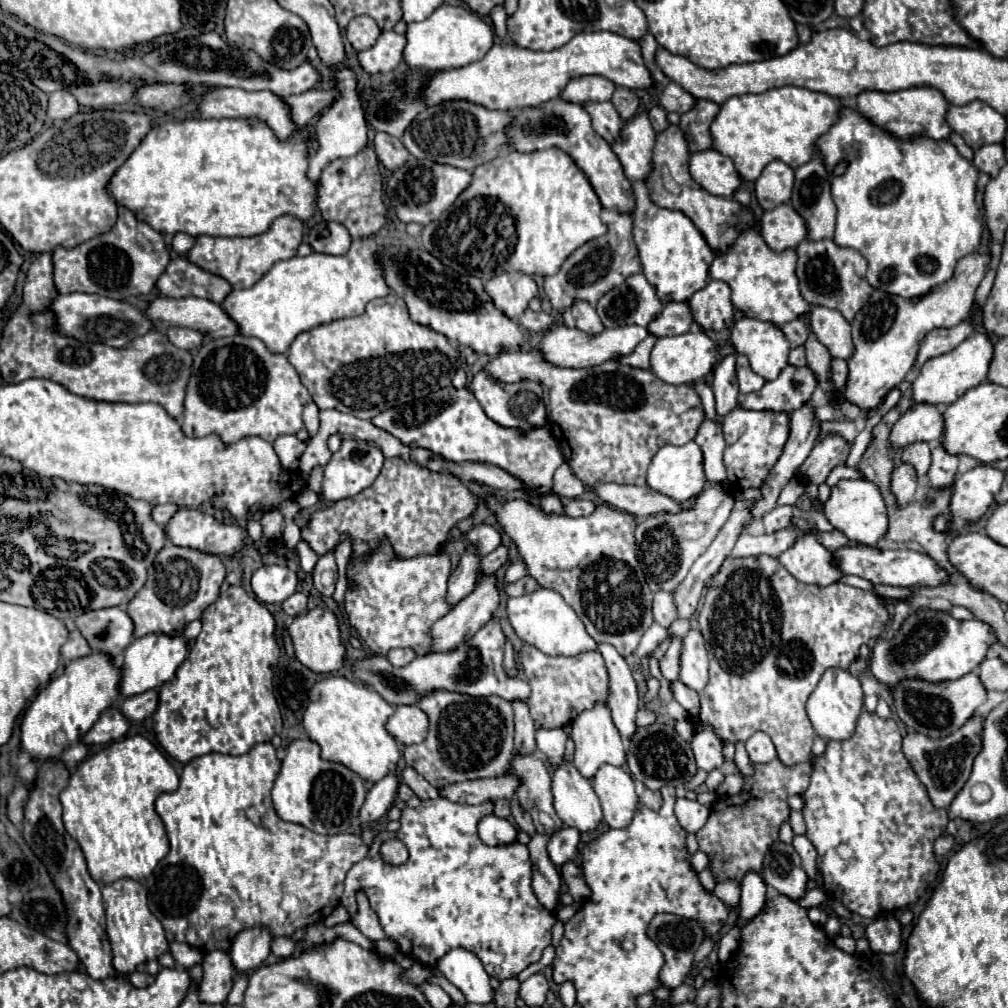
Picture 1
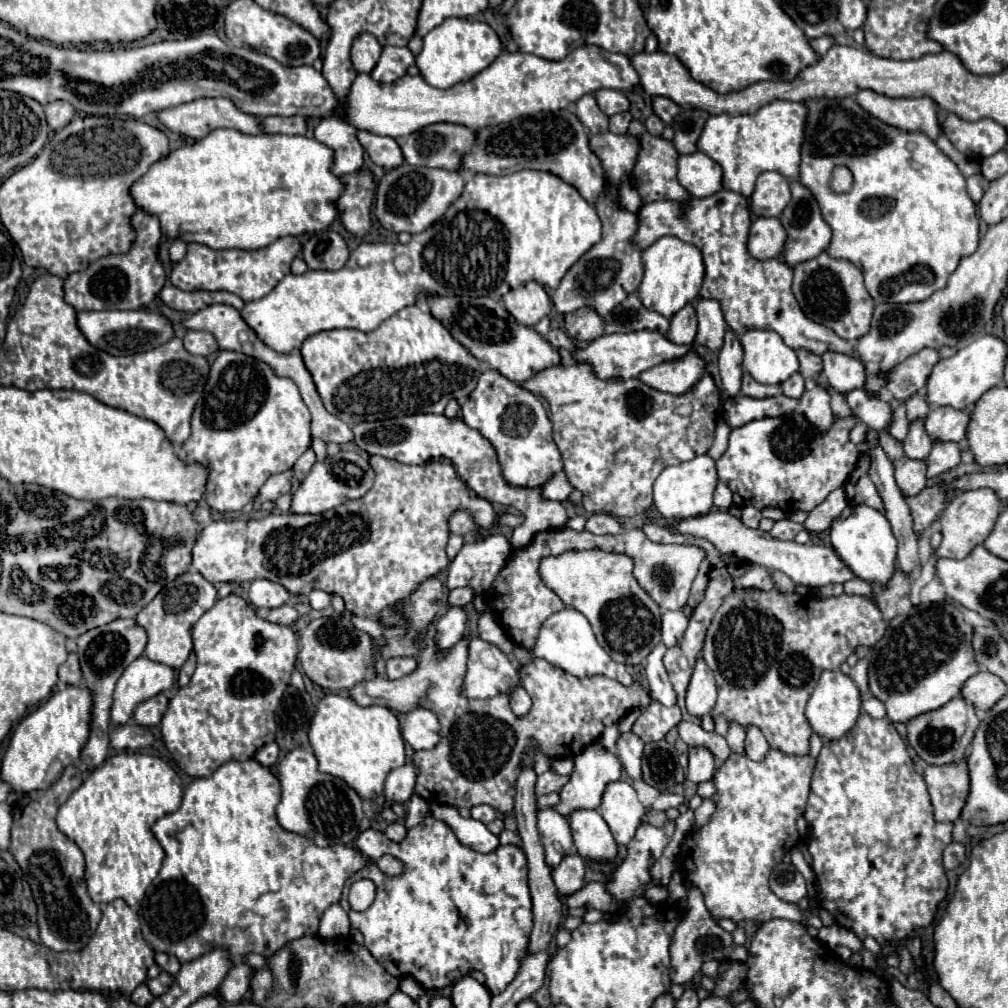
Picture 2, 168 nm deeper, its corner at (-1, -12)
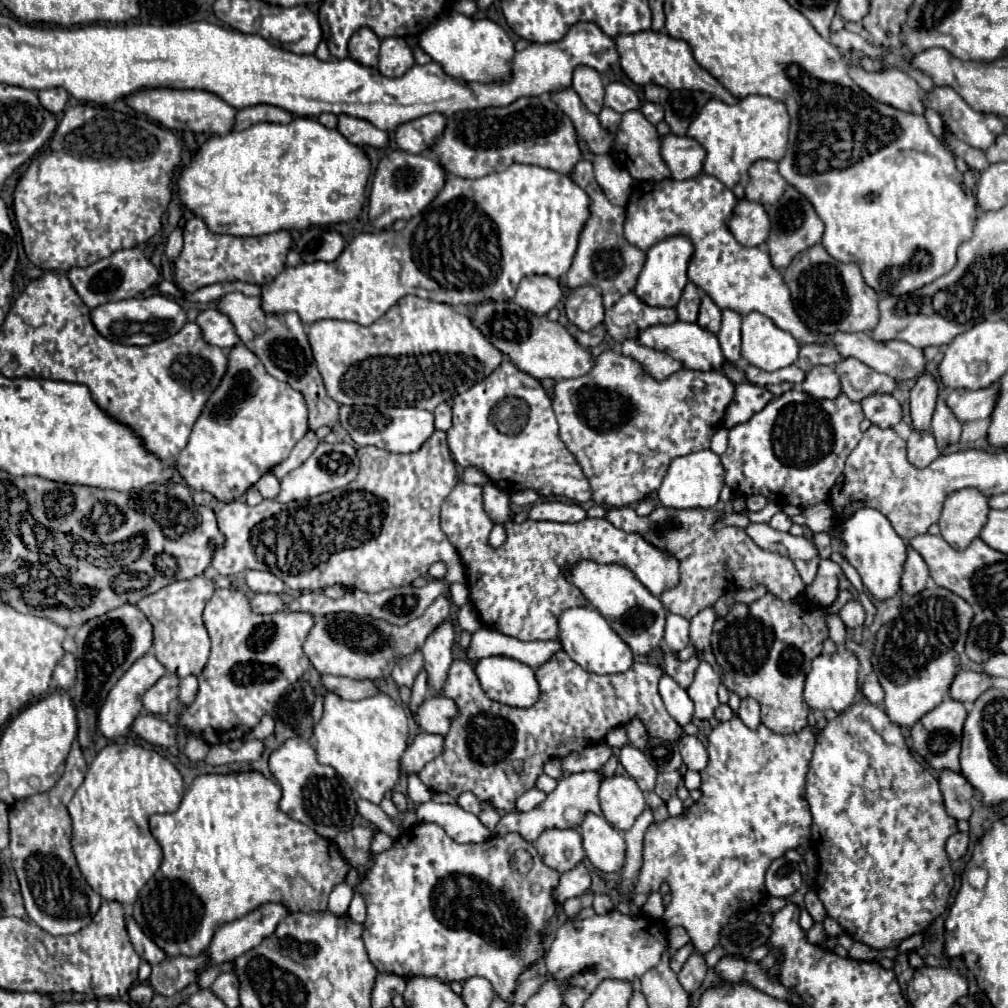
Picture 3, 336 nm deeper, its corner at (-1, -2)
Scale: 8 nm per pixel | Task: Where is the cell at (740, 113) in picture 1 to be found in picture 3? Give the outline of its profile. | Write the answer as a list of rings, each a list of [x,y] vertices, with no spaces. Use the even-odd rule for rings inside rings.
[[[746,96],[736,104],[724,104],[718,98],[710,98],[700,114],[688,126],[690,138],[700,142],[706,150],[704,174],[716,176],[724,182],[738,200],[744,198],[744,188],[748,184],[748,168],[762,158],[778,162],[786,152],[790,118],[784,102],[768,96]]]

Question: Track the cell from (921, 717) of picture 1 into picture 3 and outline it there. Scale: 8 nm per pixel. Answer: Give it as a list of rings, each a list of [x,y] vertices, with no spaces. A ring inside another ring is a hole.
[[[944,698],[944,702],[940,706],[930,710],[928,714],[924,714],[924,718],[920,718],[920,722],[916,722],[912,726],[914,750],[930,764],[930,768],[960,772],[958,756],[960,756],[960,740],[962,740],[964,720],[966,720],[964,704],[956,702],[952,698]]]

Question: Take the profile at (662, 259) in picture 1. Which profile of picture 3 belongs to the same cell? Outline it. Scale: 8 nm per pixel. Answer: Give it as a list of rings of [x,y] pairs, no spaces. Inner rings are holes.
[[[672,236],[672,238],[666,238],[662,242],[654,244],[646,254],[646,264],[642,268],[634,294],[648,306],[674,308],[688,282],[686,270],[688,270],[688,260],[690,260],[692,252],[694,252],[694,246],[686,236]]]

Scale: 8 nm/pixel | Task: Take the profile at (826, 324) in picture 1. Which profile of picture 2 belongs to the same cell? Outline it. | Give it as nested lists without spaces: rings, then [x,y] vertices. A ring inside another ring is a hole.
[[[824,352],[824,376],[830,386],[842,394],[864,386],[864,366],[856,356],[844,356],[838,352]]]

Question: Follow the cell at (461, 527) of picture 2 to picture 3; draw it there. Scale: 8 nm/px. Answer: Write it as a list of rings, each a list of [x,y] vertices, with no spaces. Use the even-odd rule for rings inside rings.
[[[458,482],[440,508],[440,526],[460,554],[466,570],[472,606],[486,628],[518,640],[554,640],[556,618],[574,606],[586,606],[584,594],[566,578],[582,560],[626,566],[654,596],[678,584],[678,560],[648,544],[640,534],[626,534],[606,518],[586,518],[578,524],[504,522],[506,542],[498,548],[488,544],[494,522],[484,512],[482,486]]]

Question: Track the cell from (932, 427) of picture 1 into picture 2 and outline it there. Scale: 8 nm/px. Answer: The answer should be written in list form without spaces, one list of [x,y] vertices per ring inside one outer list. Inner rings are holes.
[[[948,406],[934,408],[924,418],[924,428],[934,442],[936,440],[948,440],[948,442],[964,440],[966,424],[968,424],[968,412],[954,410]]]

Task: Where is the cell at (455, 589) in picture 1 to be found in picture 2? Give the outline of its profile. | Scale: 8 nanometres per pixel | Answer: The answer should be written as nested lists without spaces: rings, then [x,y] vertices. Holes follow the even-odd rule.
[[[450,606],[446,610],[446,614],[442,614],[438,624],[436,624],[436,638],[434,638],[436,646],[442,650],[448,650],[464,636],[464,628],[466,628],[464,608]]]

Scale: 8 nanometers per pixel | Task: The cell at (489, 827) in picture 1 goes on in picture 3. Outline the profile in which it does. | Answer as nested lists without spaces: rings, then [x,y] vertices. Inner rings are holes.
[[[424,802],[416,810],[418,822],[434,822],[456,842],[484,842],[492,832],[478,820],[478,816],[462,810],[456,804]]]

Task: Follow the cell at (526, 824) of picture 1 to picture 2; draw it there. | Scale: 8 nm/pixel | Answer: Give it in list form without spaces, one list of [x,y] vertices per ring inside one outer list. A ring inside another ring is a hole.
[[[484,804],[484,806],[474,806],[470,812],[472,812],[472,818],[474,818],[474,820],[480,820],[480,822],[484,822],[484,824],[492,822],[494,818],[506,818],[506,812],[500,812],[500,810],[496,810],[496,808],[488,806],[488,804]]]

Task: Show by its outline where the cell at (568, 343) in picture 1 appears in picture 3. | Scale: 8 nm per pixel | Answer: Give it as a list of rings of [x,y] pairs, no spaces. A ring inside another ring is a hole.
[[[676,322],[670,326],[650,326],[638,334],[638,342],[644,346],[650,346],[654,350],[668,352],[672,358],[680,360],[684,364],[684,368],[688,368],[688,370],[722,370],[722,366],[726,364],[718,338],[712,332],[700,328],[698,324]]]

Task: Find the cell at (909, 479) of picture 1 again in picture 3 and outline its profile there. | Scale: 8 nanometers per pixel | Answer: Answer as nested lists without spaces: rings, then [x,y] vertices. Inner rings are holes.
[[[912,430],[910,438],[908,438],[908,460],[914,466],[924,468],[930,462],[934,462],[938,456],[940,456],[940,450],[936,446],[936,440],[934,440],[932,432]]]

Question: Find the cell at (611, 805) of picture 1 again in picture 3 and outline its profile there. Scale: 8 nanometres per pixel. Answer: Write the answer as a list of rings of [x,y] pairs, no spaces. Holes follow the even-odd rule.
[[[612,776],[600,786],[600,808],[616,830],[630,830],[646,808],[644,794],[630,776]]]

